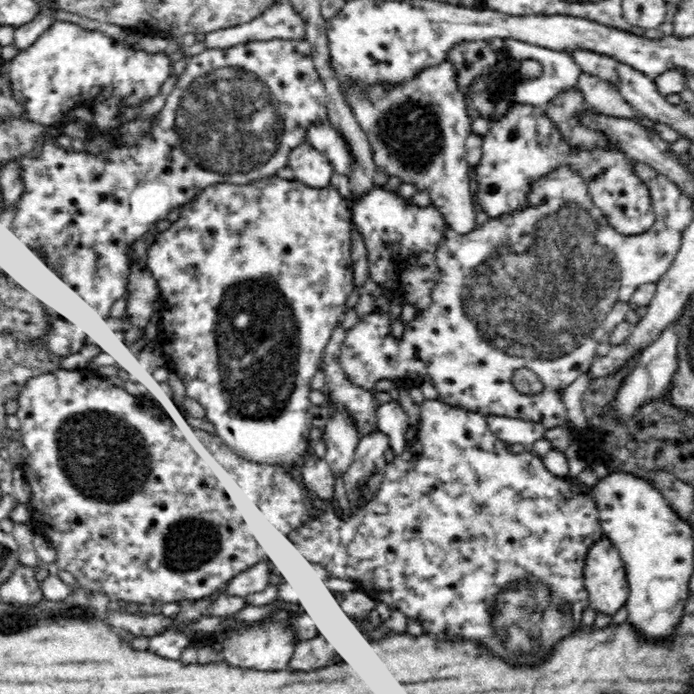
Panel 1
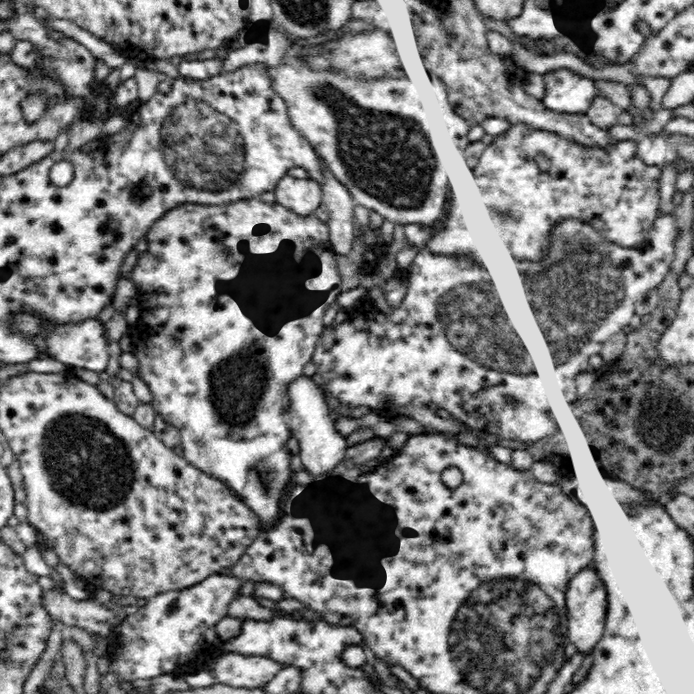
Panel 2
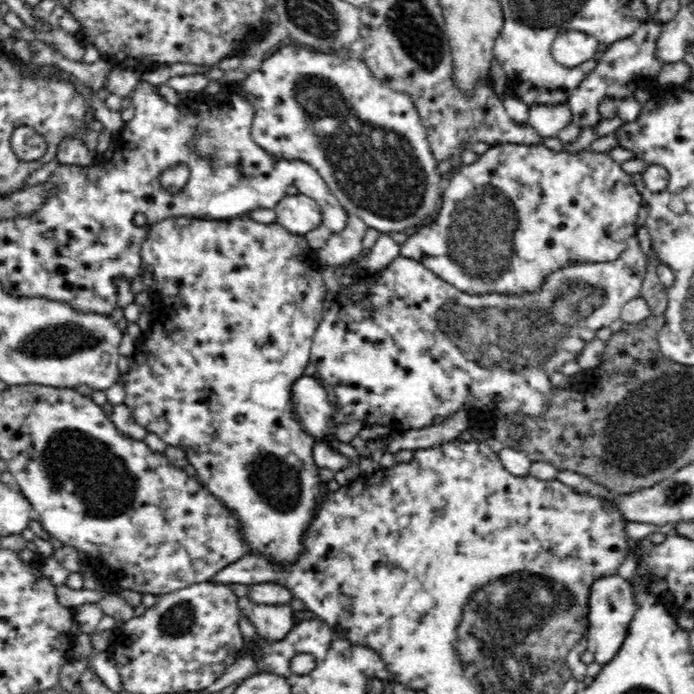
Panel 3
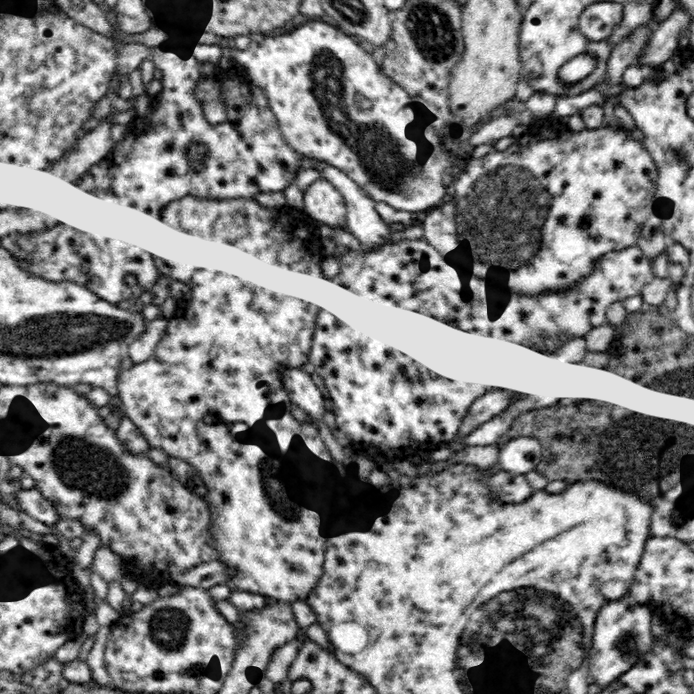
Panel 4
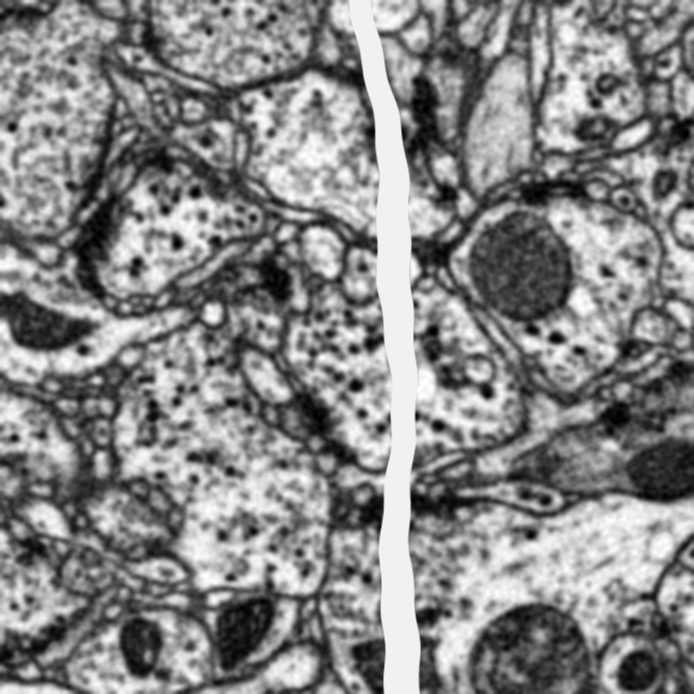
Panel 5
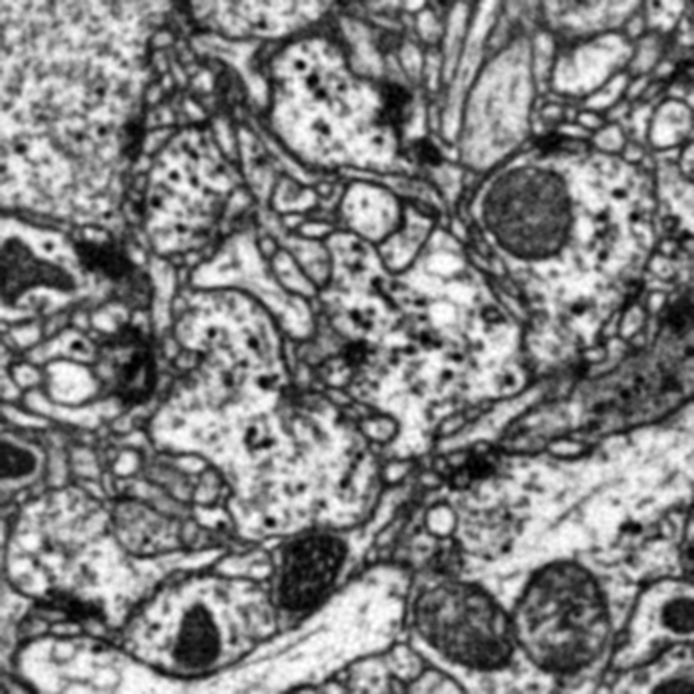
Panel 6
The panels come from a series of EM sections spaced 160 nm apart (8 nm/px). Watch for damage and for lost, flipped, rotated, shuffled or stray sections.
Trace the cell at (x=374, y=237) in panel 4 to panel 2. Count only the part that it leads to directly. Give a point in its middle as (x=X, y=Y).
(x=213, y=143)

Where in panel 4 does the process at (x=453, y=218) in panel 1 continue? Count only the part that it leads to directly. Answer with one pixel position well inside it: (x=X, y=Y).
(x=334, y=101)

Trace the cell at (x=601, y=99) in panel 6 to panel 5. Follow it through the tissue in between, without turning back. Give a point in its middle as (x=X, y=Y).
(x=631, y=138)

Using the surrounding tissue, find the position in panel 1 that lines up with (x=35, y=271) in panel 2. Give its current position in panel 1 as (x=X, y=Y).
(x=65, y=253)

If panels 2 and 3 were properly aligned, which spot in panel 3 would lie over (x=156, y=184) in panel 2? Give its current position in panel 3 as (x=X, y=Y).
(x=154, y=192)

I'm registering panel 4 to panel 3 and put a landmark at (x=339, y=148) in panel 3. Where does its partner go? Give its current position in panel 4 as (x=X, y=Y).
(x=357, y=128)

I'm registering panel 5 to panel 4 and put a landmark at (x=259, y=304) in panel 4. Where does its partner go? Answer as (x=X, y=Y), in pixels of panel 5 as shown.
(x=251, y=314)

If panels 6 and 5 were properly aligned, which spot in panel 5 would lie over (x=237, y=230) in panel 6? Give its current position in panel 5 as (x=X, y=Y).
(x=200, y=276)

